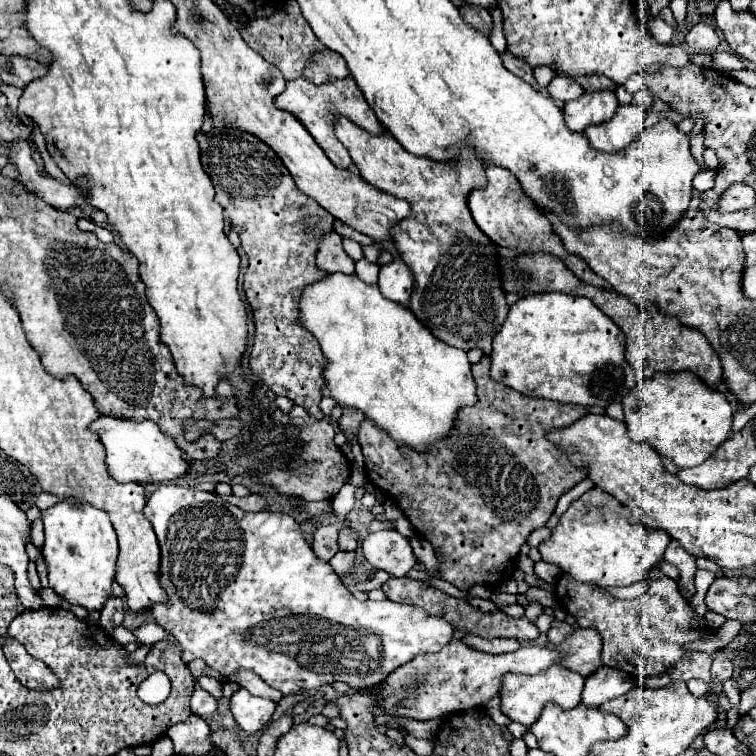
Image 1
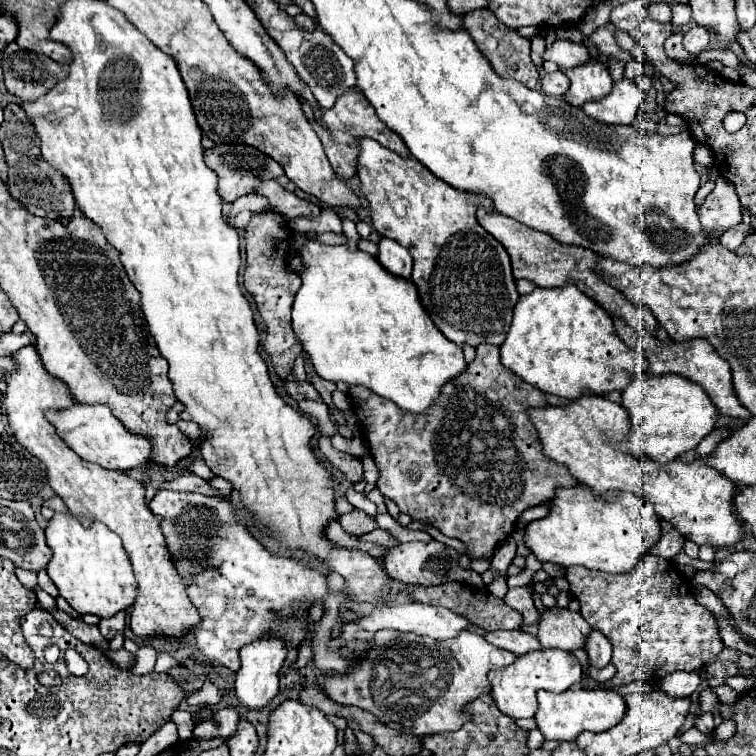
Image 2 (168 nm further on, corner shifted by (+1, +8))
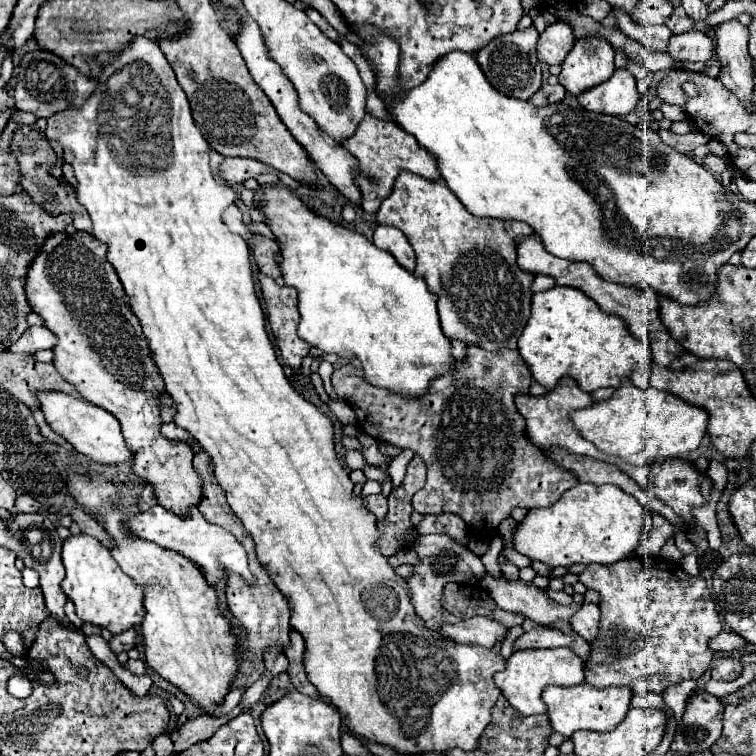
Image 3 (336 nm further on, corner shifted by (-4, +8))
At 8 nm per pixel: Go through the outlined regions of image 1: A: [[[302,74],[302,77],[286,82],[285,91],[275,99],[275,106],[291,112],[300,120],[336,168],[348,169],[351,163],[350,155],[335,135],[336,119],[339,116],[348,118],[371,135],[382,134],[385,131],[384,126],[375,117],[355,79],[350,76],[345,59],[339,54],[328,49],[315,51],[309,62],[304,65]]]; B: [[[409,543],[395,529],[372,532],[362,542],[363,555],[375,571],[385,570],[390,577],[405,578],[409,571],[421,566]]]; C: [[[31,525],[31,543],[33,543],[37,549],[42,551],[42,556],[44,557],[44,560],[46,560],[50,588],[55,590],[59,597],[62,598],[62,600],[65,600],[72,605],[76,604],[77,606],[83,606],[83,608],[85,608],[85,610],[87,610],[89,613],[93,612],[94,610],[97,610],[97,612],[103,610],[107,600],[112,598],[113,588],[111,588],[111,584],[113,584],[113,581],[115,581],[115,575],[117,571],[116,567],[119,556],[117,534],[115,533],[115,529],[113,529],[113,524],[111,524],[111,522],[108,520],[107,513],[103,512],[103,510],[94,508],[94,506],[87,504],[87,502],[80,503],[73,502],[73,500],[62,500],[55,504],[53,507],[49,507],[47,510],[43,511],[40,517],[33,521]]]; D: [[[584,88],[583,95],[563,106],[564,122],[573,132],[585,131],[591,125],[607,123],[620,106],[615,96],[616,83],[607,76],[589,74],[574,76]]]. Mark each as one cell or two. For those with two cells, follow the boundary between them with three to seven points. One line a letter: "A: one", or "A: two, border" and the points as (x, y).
A: two, border (349, 75), (342, 79), (334, 79), (318, 85), (301, 77)
B: one
C: two, border (39, 517), (42, 519), (44, 526), (44, 542), (40, 549)
D: two, border (584, 90), (610, 89), (613, 91)

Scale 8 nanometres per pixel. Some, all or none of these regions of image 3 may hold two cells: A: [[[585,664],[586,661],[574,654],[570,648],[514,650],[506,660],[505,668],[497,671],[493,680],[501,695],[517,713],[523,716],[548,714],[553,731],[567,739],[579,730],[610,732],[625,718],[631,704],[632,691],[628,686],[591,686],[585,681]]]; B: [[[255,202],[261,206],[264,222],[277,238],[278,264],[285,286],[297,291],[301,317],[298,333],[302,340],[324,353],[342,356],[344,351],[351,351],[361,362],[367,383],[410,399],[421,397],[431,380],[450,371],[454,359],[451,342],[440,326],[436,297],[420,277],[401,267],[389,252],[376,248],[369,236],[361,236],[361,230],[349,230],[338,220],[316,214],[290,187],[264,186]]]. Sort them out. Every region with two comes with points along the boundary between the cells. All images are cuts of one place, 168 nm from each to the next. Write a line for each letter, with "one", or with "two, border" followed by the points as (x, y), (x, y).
A: two, border (584, 681), (575, 685), (548, 685), (541, 693), (542, 702), (547, 708), (546, 713)
B: one

